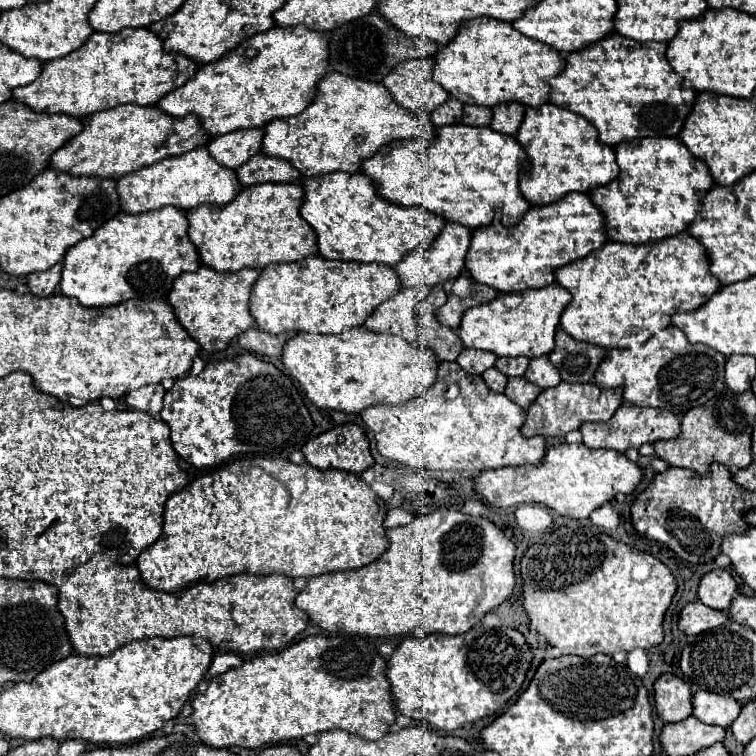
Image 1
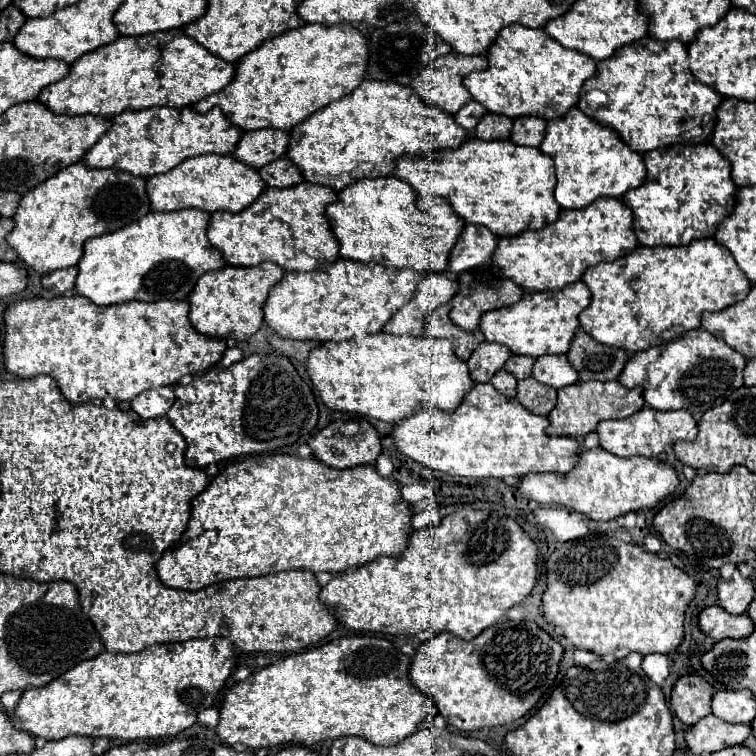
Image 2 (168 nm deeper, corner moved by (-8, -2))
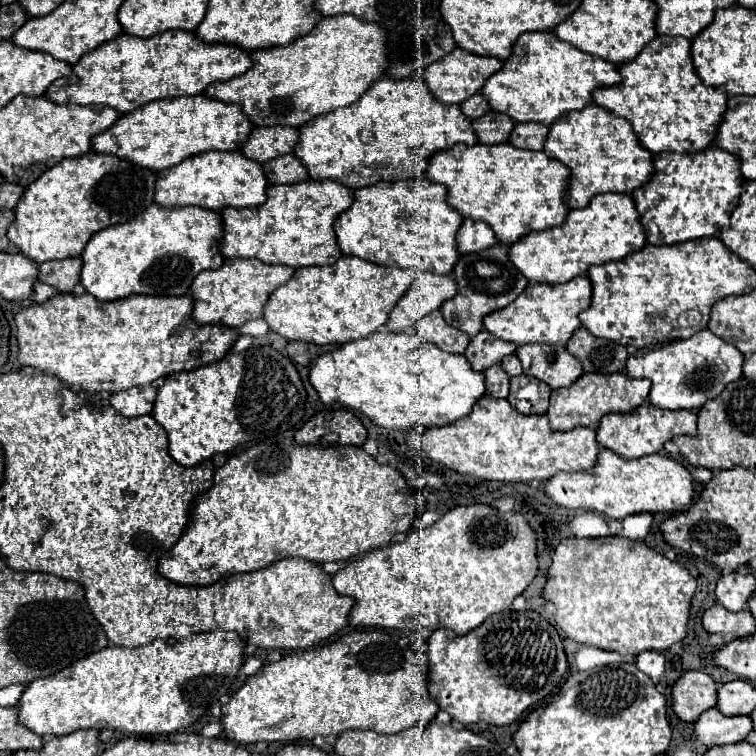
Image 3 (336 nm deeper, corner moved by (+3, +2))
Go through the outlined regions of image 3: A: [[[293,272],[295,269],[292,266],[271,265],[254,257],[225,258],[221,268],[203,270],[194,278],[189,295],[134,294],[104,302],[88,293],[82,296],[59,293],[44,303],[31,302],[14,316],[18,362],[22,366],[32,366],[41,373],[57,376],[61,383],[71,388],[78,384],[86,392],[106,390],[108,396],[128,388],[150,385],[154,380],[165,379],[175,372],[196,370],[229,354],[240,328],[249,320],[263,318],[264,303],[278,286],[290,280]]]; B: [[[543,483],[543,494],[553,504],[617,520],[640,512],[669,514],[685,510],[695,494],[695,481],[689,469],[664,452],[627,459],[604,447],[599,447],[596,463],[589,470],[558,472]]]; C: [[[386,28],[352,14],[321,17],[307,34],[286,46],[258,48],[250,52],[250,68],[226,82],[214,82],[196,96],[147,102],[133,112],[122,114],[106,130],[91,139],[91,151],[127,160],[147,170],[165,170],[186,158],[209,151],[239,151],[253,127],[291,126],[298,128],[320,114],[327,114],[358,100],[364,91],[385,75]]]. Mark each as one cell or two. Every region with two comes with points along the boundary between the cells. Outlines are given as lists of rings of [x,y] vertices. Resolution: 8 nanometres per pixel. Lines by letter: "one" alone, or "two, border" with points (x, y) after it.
A: two, border (190, 294), (192, 298), (191, 317), (197, 323), (227, 325), (234, 327), (238, 331)
B: one
C: two, border (202, 94), (226, 103), (235, 103), (253, 126)

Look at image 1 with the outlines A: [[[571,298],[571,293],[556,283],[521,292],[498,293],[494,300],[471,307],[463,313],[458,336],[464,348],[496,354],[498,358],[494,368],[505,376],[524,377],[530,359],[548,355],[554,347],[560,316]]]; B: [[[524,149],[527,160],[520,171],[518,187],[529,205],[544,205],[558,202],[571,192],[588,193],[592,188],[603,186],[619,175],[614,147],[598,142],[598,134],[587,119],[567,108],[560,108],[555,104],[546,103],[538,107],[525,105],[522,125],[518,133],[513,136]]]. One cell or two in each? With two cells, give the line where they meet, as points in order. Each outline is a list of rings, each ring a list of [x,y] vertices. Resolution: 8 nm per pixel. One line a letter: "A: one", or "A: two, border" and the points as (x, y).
A: two, border (498, 357), (523, 355), (530, 358)
B: one

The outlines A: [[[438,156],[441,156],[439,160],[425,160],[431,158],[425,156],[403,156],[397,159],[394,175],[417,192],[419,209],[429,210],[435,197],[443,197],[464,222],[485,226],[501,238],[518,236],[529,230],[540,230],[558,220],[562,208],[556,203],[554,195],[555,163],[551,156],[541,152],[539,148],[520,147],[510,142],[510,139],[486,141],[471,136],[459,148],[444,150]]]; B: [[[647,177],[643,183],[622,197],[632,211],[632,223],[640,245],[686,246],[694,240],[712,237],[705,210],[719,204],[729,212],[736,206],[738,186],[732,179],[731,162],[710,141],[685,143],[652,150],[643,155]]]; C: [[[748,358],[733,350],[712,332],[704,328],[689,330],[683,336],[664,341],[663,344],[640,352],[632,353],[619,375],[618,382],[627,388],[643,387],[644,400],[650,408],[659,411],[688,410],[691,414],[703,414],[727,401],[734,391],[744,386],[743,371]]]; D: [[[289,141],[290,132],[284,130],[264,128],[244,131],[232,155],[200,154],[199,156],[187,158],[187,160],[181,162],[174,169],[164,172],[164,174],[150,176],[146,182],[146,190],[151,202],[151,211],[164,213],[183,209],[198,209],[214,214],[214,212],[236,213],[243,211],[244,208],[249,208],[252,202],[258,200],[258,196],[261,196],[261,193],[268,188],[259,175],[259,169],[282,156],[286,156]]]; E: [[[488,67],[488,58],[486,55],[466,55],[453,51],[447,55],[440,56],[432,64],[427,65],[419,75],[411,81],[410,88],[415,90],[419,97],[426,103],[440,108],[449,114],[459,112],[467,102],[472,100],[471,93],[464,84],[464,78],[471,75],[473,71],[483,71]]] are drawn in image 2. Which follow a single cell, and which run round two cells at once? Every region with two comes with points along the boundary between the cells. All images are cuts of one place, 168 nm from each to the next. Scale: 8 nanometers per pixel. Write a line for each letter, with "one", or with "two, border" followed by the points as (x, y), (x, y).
A: one
B: one
C: one
D: two, border (232, 155), (245, 163), (258, 170)
E: one

